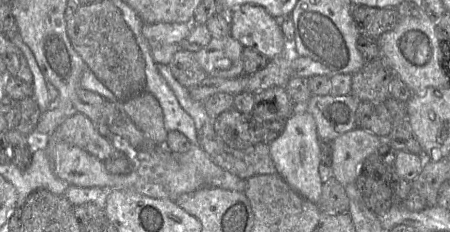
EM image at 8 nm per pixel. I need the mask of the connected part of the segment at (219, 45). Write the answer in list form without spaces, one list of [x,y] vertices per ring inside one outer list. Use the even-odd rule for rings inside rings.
[[[230,34],[212,37],[205,47],[195,52],[195,58],[208,76],[236,78],[244,75],[243,48]]]

